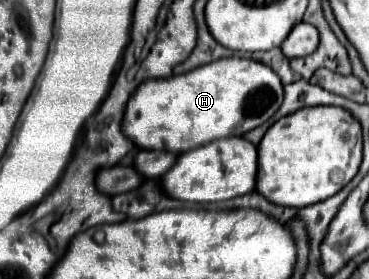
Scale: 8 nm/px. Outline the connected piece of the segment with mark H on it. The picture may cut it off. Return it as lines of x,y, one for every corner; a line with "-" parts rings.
223,58
203,64
181,76
149,78
147,82
141,82
125,104
121,126
123,136
129,138
129,142
133,142
141,150
169,150
171,154
181,154
217,138
247,134
249,130
269,120
279,110
281,102
283,86
269,66
245,58

